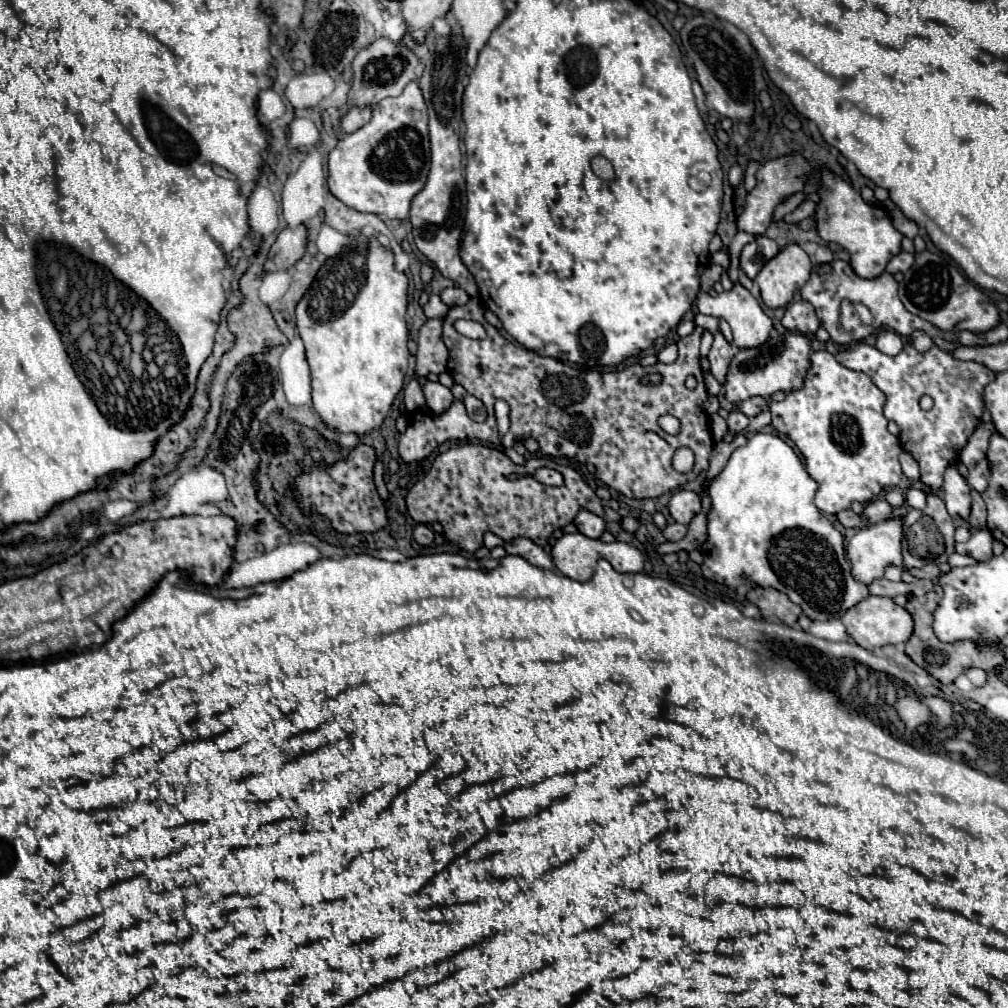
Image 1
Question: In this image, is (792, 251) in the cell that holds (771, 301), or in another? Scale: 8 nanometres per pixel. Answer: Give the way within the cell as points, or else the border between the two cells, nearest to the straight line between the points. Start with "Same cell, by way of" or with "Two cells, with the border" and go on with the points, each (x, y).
Same cell, by way of (770, 285)

